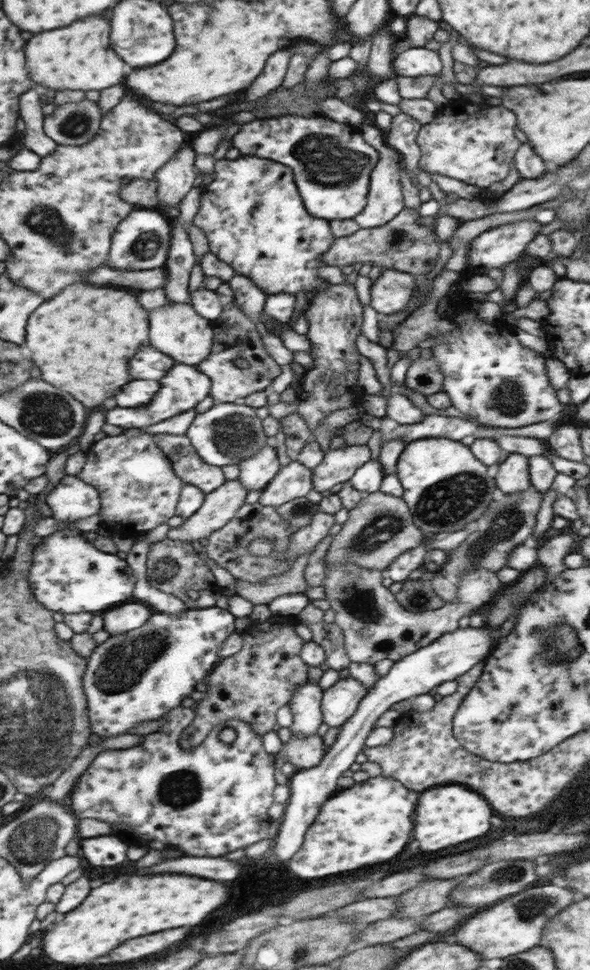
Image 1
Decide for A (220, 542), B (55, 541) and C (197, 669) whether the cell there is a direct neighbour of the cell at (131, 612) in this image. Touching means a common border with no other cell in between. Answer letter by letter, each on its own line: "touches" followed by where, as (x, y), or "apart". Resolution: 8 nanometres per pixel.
A: apart
B: touches (118, 606)
C: touches (134, 629)

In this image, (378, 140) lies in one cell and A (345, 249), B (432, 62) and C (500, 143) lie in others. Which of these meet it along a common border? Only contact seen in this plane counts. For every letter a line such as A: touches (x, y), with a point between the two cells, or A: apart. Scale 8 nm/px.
A: touches (383, 224)
B: apart
C: apart

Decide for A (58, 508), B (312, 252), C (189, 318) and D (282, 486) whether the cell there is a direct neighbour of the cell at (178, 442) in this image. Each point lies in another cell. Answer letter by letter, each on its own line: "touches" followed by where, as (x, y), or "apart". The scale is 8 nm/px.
A: apart
B: apart
C: apart
D: apart

